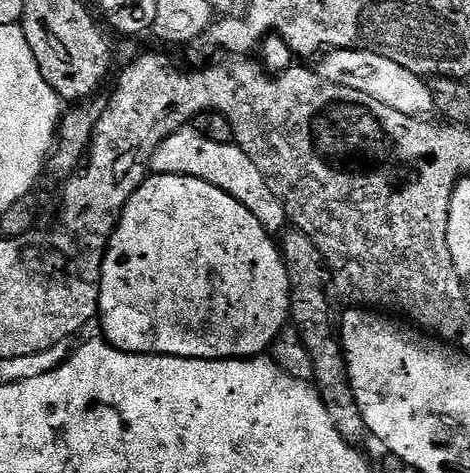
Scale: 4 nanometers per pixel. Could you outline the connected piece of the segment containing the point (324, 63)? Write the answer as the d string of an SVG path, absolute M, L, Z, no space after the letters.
M329 50L318 62L317 73L329 80L329 84L353 88L353 92L365 92L373 96L373 100L381 100L385 108L393 108L393 112L401 112L410 118L423 118L436 113L430 85L420 75L409 72L409 68L401 68L401 64L393 64L393 60L385 56L377 56L377 52Z

